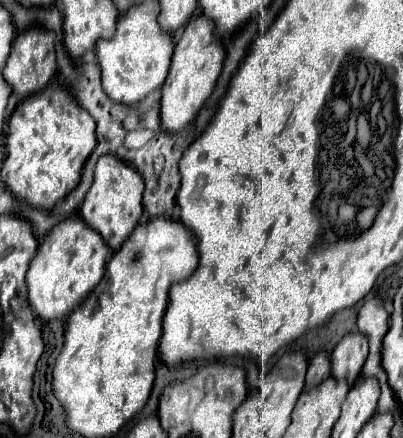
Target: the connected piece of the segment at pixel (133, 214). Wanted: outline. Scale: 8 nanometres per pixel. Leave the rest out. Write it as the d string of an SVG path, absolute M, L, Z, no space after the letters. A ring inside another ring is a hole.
M111 154L101 156L95 166L93 186L89 188L85 202L81 206L81 216L87 222L87 226L95 228L105 238L111 250L119 250L123 240L133 232L143 214L143 192L145 182L133 166Z

